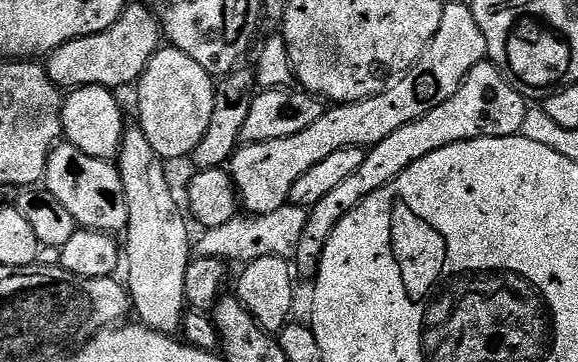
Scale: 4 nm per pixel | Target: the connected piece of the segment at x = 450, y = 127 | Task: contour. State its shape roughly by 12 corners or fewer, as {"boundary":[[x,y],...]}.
{"boundary":[[490,62],[367,152],[306,213],[307,278],[333,230],[410,164],[462,140],[522,133],[524,93]]}

